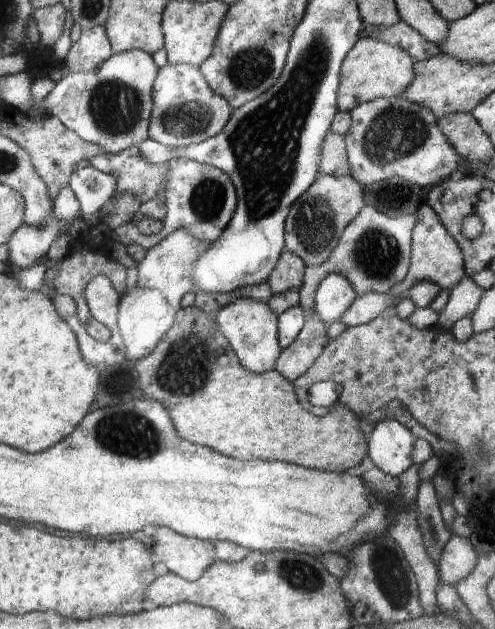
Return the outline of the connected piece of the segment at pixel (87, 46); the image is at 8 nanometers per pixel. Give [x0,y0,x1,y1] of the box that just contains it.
[64,26,113,72]

